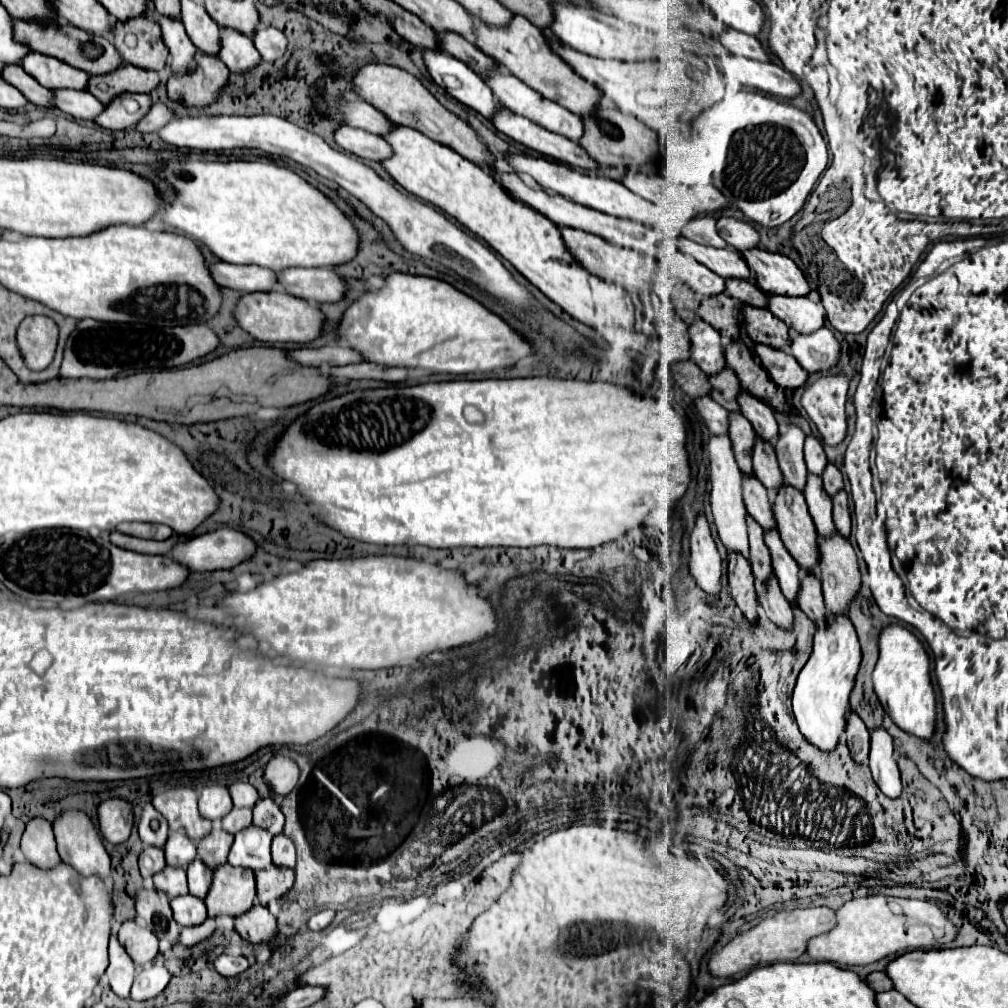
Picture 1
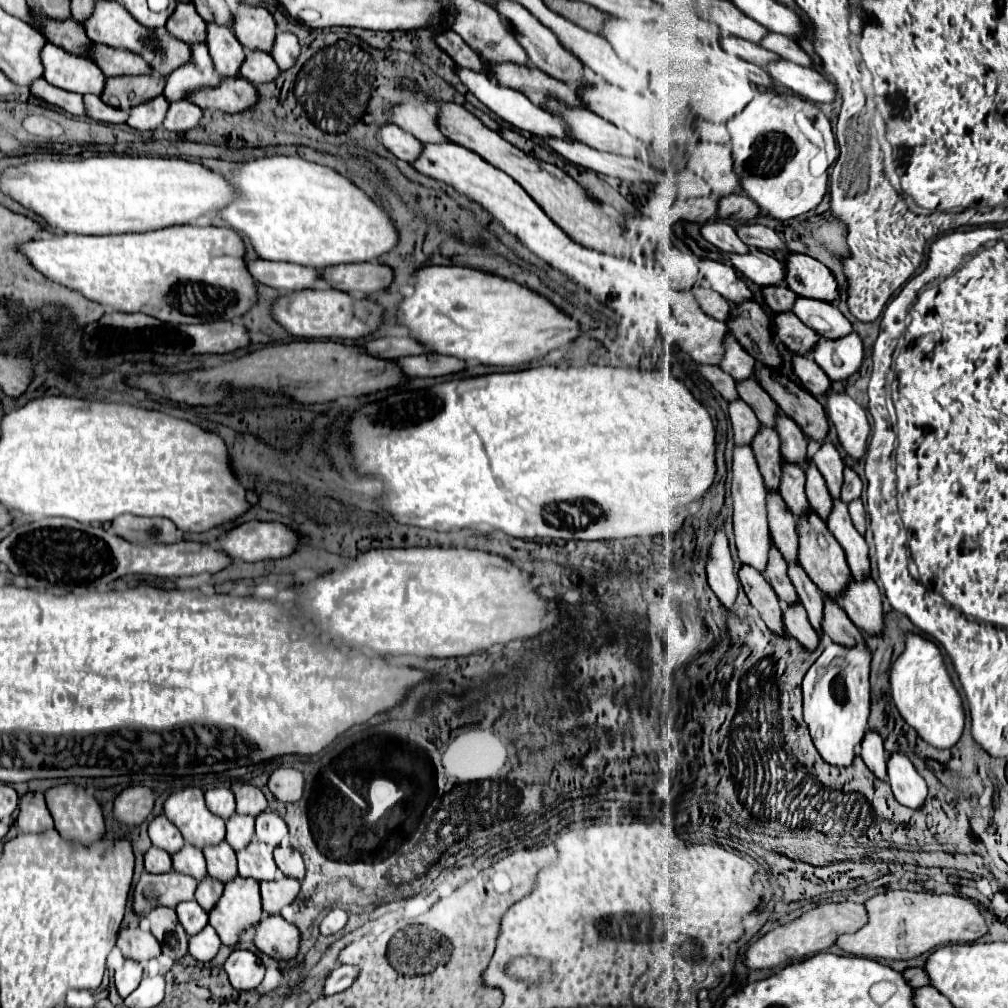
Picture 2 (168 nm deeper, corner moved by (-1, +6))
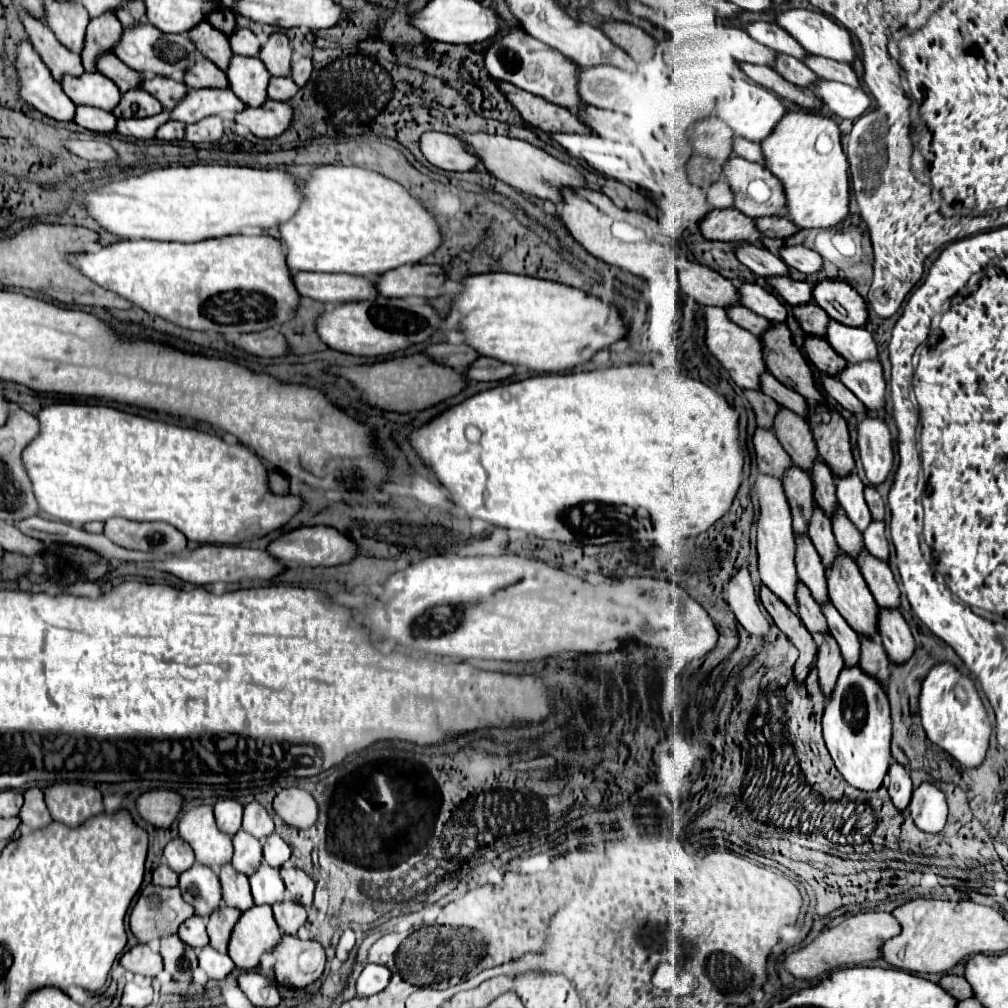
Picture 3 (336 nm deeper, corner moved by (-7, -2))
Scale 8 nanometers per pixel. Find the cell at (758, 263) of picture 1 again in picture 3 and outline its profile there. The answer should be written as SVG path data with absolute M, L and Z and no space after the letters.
M822 279L812 289L814 303L820 305L832 319L848 327L862 327L868 321L864 299L848 283Z

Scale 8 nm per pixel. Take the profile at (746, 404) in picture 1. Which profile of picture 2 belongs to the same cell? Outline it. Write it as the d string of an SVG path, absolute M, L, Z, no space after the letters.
M786 415L778 417L778 435L782 435L782 457L788 463L804 465L810 461L806 449L808 449L808 439L800 431L800 427L788 419Z

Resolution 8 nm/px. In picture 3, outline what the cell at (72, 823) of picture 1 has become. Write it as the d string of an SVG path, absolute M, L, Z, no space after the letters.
M58 783L50 785L44 795L52 819L68 827L78 827L90 817L104 813L102 795L92 785Z

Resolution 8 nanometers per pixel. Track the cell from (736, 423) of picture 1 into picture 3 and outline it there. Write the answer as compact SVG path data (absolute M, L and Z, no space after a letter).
M796 465L788 467L788 475L782 479L784 493L792 511L792 521L794 521L794 531L796 533L806 533L808 519L812 515L812 481L806 471L800 471Z

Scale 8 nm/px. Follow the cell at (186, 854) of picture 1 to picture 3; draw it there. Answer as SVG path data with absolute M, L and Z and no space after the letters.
M194 863L188 871L184 871L180 875L180 889L184 899L192 903L196 913L204 919L208 919L208 915L220 907L222 895L218 875L206 865Z

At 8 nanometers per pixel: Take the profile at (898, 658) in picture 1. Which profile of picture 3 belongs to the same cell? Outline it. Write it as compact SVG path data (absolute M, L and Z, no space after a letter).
M950 663L934 665L922 681L918 707L920 707L920 719L926 737L934 745L944 749L950 757L954 757L964 767L976 767L982 763L992 729L972 679L960 675L956 667L952 667Z

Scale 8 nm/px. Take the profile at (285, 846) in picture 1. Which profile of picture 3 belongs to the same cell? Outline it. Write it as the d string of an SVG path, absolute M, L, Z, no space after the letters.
M288 865L280 867L280 875L284 879L284 885L286 885L292 901L302 903L304 907L310 907L312 895L314 895L314 881L302 869L288 867Z

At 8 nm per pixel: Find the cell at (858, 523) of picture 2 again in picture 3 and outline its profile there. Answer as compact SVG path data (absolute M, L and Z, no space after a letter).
M872 521L872 523L864 529L862 537L864 537L866 549L868 549L872 555L876 555L876 557L882 559L882 561L888 561L888 541L886 541L886 537L884 537L884 523L882 523L882 521Z

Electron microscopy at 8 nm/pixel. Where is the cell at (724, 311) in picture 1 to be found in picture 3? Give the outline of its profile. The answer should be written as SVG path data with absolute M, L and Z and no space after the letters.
M772 323L760 337L764 343L766 369L788 389L804 395L810 403L822 403L824 397L814 385L814 375L806 357L798 351L786 323Z

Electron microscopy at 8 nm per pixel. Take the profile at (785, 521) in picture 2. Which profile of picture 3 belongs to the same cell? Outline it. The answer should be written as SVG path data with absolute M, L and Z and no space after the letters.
M796 535L796 571L800 581L812 591L812 597L818 603L828 603L824 565L808 535Z

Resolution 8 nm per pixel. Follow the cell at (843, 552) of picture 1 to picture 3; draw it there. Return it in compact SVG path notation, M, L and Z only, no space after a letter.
M878 609L876 629L892 663L904 663L910 659L914 651L914 637L898 609Z

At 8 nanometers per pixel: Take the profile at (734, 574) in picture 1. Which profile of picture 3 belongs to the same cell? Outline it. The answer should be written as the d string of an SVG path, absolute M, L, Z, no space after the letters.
M760 585L760 601L766 607L766 611L770 613L770 617L774 619L776 627L800 651L798 661L794 665L794 677L796 677L796 681L802 683L816 657L816 643L814 643L812 635L808 633L804 623L800 623L800 617L796 617L792 611L788 611L788 607L784 607L784 603L780 603L780 599L776 599L776 595L772 595L772 591L768 591L768 587L764 587L764 585Z

